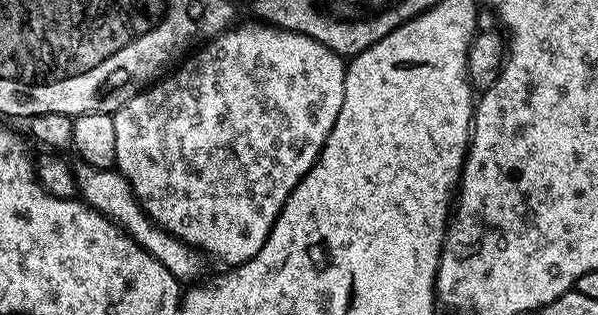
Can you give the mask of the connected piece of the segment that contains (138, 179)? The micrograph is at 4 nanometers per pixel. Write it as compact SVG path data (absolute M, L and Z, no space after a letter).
M252 21L245 22L242 26L234 24L222 34L208 39L200 49L193 52L198 52L198 54L190 53L180 63L182 66L177 71L174 69L172 72L166 73L160 80L152 83L148 88L142 89L113 114L116 169L120 170L121 175L131 184L135 196L141 201L141 206L149 215L149 219L155 225L162 226L171 236L200 250L202 255L226 262L224 265L229 268L251 260L255 256L255 252L259 252L259 248L263 248L283 204L289 199L291 192L299 184L299 180L303 180L303 176L307 176L307 172L320 156L323 144L339 116L339 108L343 108L343 92L345 91L347 62L342 55L327 48L327 44L319 44L319 40L311 40L311 36L303 36L294 30L271 26L268 22Z

